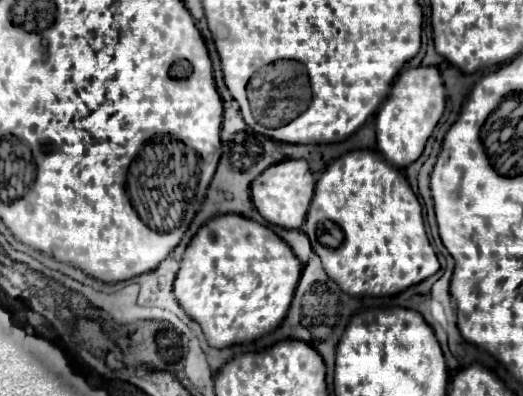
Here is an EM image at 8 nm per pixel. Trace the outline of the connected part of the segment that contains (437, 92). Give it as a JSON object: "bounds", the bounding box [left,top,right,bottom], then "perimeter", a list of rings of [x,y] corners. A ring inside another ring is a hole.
{"bounds":[376,68,446,168],"perimeter":[[[406,68],[398,74],[390,96],[384,100],[376,115],[376,141],[380,154],[390,166],[406,168],[424,150],[434,126],[438,124],[446,106],[446,90],[438,68]]]}

